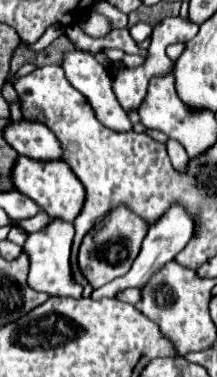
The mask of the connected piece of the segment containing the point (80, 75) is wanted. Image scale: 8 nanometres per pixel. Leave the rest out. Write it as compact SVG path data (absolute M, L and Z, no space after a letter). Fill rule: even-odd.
M69 52L63 60L63 70L67 80L87 96L95 114L111 130L131 130L127 112L119 104L113 92L113 80L109 72L91 56L83 52Z

